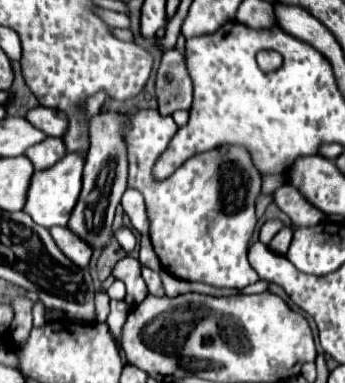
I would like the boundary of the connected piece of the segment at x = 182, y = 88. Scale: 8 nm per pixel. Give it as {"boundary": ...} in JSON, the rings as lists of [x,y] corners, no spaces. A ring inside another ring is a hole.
{"boundary":[[[177,50],[165,52],[157,68],[155,94],[159,114],[171,116],[175,110],[189,110],[193,100],[193,84],[185,68],[185,58]]]}

